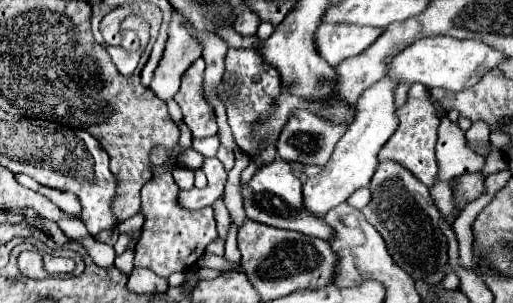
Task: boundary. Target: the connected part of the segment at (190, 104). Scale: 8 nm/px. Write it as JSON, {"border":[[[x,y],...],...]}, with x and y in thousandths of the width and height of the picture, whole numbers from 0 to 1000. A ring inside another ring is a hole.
{"border":[[[388,191],[361,238],[349,304],[341,310],[341,337],[357,370],[357,403],[368,416],[378,455],[400,455],[423,442],[423,403],[411,350],[396,330],[396,231],[400,205]]]}

